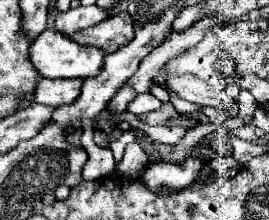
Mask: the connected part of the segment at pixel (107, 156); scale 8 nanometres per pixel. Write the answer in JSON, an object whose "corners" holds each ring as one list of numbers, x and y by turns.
{"corners":[[91,120,81,122,83,134,81,134,81,144,89,154,87,164,83,166,83,180,97,180,101,176,109,176,115,172,115,160,113,152,109,148,99,148,93,140,93,124]]}

